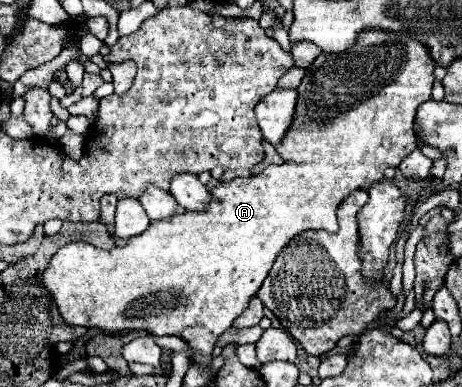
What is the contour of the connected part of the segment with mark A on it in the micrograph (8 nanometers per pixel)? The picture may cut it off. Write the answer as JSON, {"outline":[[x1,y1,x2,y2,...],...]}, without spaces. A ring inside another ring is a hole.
{"outline":[[366,30,362,36,358,36,358,42,350,48,344,50,342,54,322,54,316,58,316,62,312,64,314,68,306,70,302,84,298,86,298,104,296,104,296,116,292,120,292,126,288,130,288,134,284,136,284,140,280,142,280,146,276,146,278,154,284,158,284,162,280,166,270,164,264,168,262,174,258,176,250,176,250,178,234,178,230,182,222,182,212,190,212,202,208,212,184,212,180,216,174,216,170,220,160,220,160,222,152,222,148,226,148,230,144,230,142,234,130,238,130,242,126,246,114,246,112,250,102,250,96,248,92,244,86,242,70,242,64,248,60,248,56,252,56,256,52,258,48,270,44,272,44,286,48,288,48,292,54,296,54,302,58,304,58,310,62,314,62,318,70,324,70,326,84,326,84,328,100,328,102,332,108,334,118,334,118,332,132,332,132,330,148,330,152,336,178,336,182,338,192,350,194,350,194,364,208,368,212,362,212,350,216,346,216,340,220,338,220,334,224,330,228,330,232,326,232,322,246,310,248,302,252,296,256,296,258,288,262,286,264,278,268,276,278,252,300,232,304,230,328,230,328,232,336,232,338,230,338,220,336,220,336,208,340,206,340,202,354,190,368,190,374,182,380,182,384,178,384,170,388,166,398,168,400,162,418,148,418,138,414,132,414,116,420,104,424,104,426,100,430,100,432,94,432,84,434,84,434,60,430,58,426,46,422,46,422,42,418,42,416,38,410,38,410,34,394,34,394,32,386,32,386,30]]}

